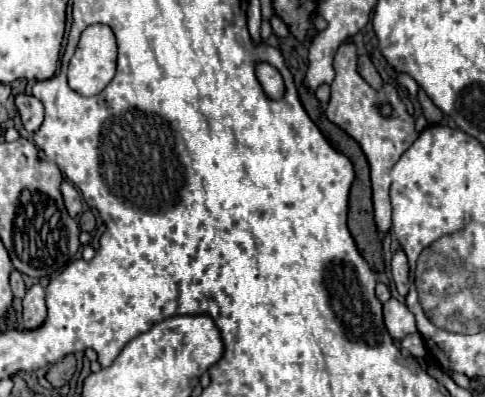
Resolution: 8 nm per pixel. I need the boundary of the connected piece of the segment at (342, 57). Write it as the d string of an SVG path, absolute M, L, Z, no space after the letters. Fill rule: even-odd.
M353 42L341 44L335 54L335 80L331 84L331 100L325 110L327 118L345 130L359 146L363 148L369 166L371 166L371 182L373 182L373 204L375 204L375 222L379 232L387 232L391 228L391 202L389 202L389 170L401 158L401 154L413 144L417 138L415 120L407 114L403 102L397 96L397 90L389 84L381 90L373 90L357 72L357 48ZM389 104L391 114L383 116L379 106Z

